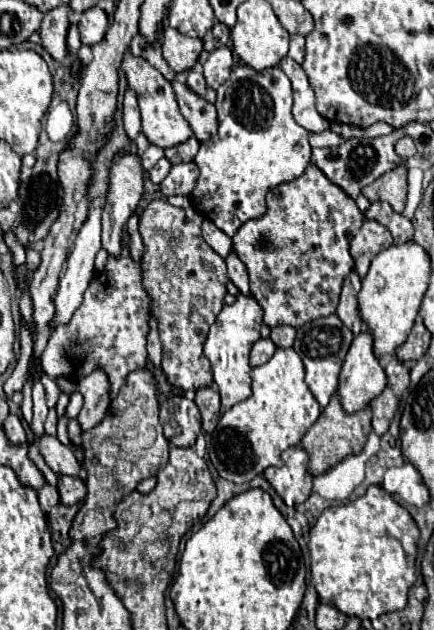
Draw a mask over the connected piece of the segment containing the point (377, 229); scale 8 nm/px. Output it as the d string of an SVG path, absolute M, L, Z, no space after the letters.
M365 219L363 227L351 241L351 257L355 261L355 271L359 273L361 279L367 275L373 257L391 245L393 245L391 233L383 225Z

